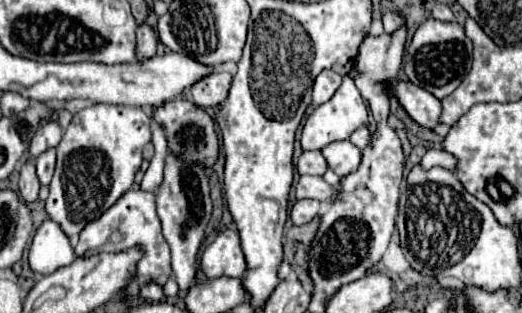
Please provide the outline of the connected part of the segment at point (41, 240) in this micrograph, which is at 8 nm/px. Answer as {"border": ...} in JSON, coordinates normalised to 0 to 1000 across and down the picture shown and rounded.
{"border":[[[88,696],[69,735],[57,786],[57,856],[69,875],[100,875],[103,863],[142,837],[138,786],[123,735]]]}

